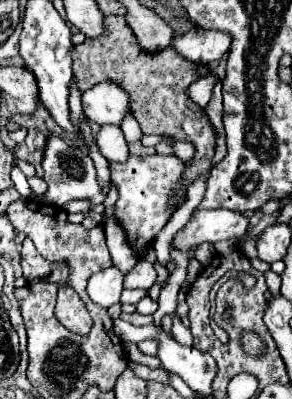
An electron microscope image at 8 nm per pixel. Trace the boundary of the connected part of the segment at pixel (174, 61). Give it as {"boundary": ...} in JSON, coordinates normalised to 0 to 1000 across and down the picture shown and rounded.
{"boundary":[[[360,40],[360,75],[332,95],[291,95],[291,105],[250,120],[250,190],[271,226],[318,221],[346,201],[408,211],[449,241],[449,286],[469,296],[490,336],[586,341],[613,353],[654,356],[668,366],[661,401],[634,416],[634,466],[654,461],[682,436],[723,426],[723,396],[736,381],[736,336],[716,296],[682,276],[634,236],[640,216],[675,201],[668,160],[627,150],[592,120],[517,140],[490,135],[469,115],[455,75],[435,65],[421,40]]]}

